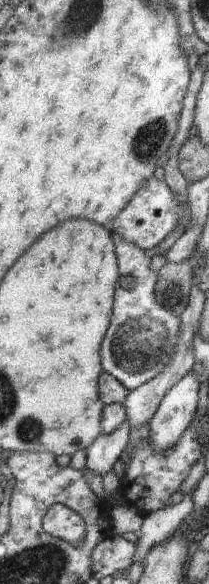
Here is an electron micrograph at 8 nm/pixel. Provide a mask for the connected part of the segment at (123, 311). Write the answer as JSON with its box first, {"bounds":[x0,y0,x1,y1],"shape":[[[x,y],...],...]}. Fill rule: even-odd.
{"bounds":[99,230,180,392],"shape":[[[111,230],[110,234],[114,242],[119,276],[131,275],[135,279],[135,284],[130,291],[115,285],[113,313],[109,319],[111,323],[105,331],[105,337],[103,337],[101,349],[99,349],[100,369],[111,375],[129,392],[150,381],[161,372],[171,356],[173,345],[176,343],[180,320],[179,316],[172,315],[155,302],[153,293],[156,271],[149,270],[150,259],[145,258],[144,251],[124,243]]]}

